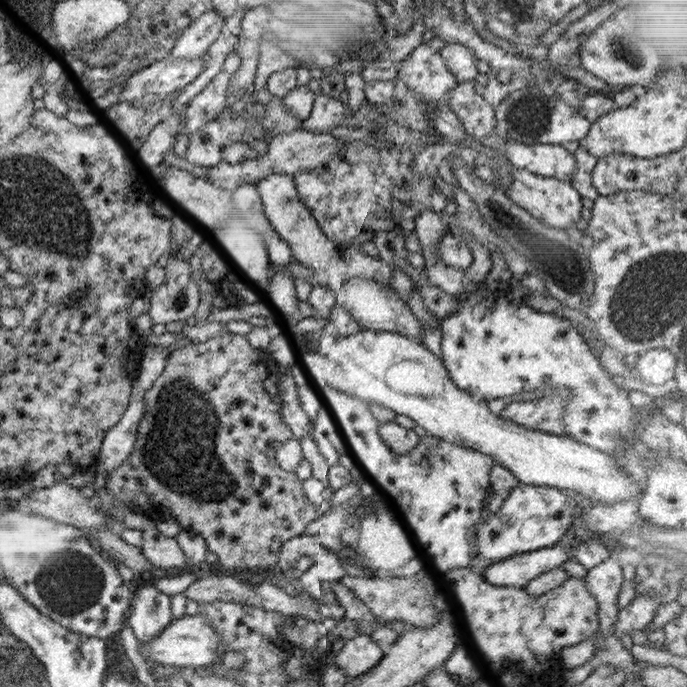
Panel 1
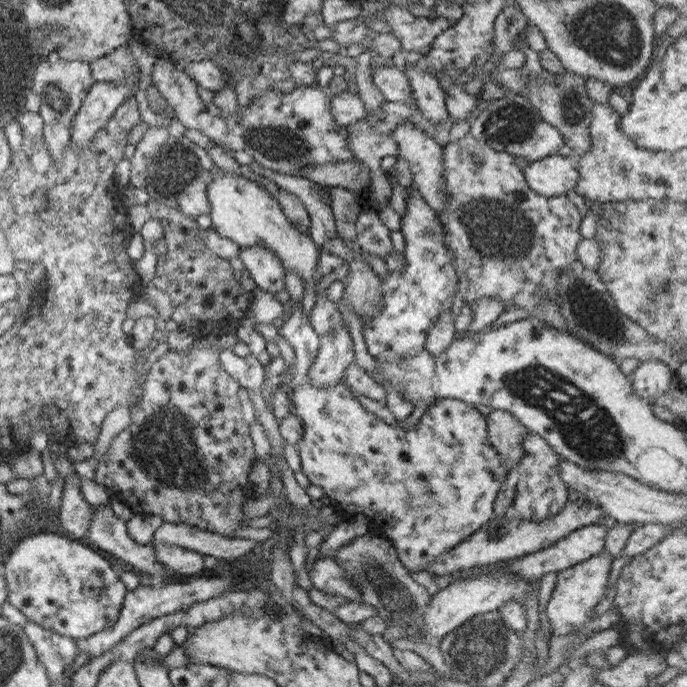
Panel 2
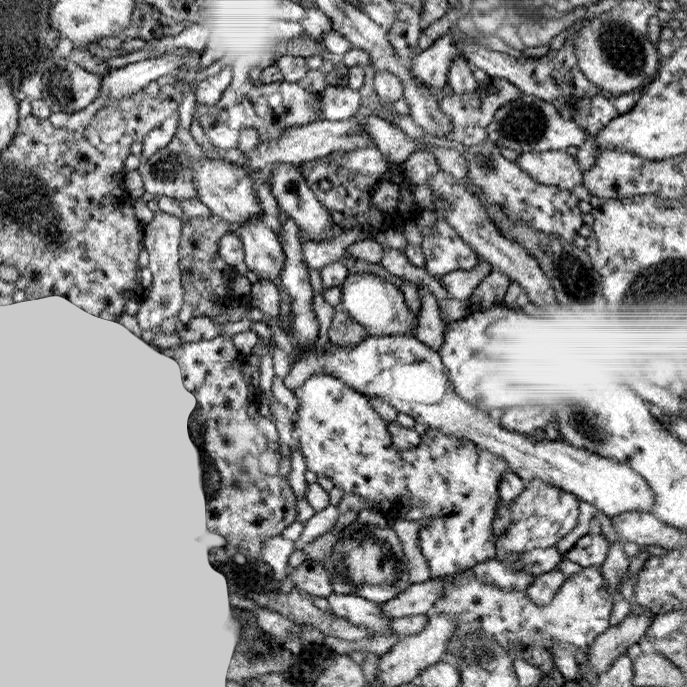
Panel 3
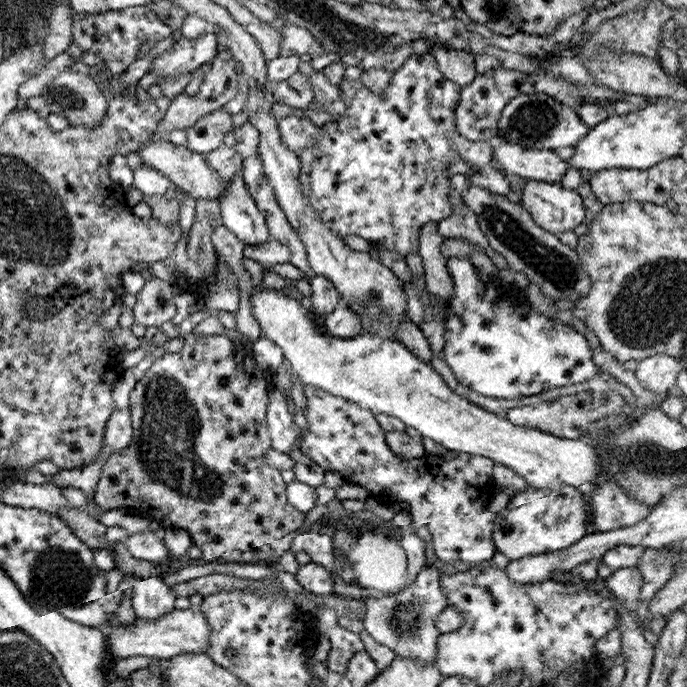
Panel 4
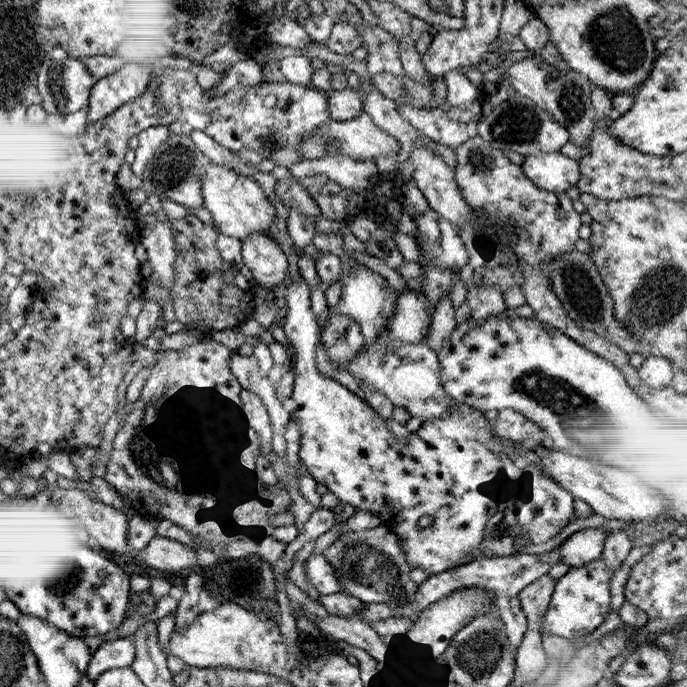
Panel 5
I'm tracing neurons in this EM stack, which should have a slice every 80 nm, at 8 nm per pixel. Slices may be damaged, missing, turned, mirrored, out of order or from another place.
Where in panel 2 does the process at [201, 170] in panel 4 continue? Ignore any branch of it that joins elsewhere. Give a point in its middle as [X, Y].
[240, 210]

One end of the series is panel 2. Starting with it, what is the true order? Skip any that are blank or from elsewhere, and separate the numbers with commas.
2, 5, 3, 1, 4

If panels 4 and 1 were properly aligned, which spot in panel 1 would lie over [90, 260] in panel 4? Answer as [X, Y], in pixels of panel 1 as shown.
[113, 255]

